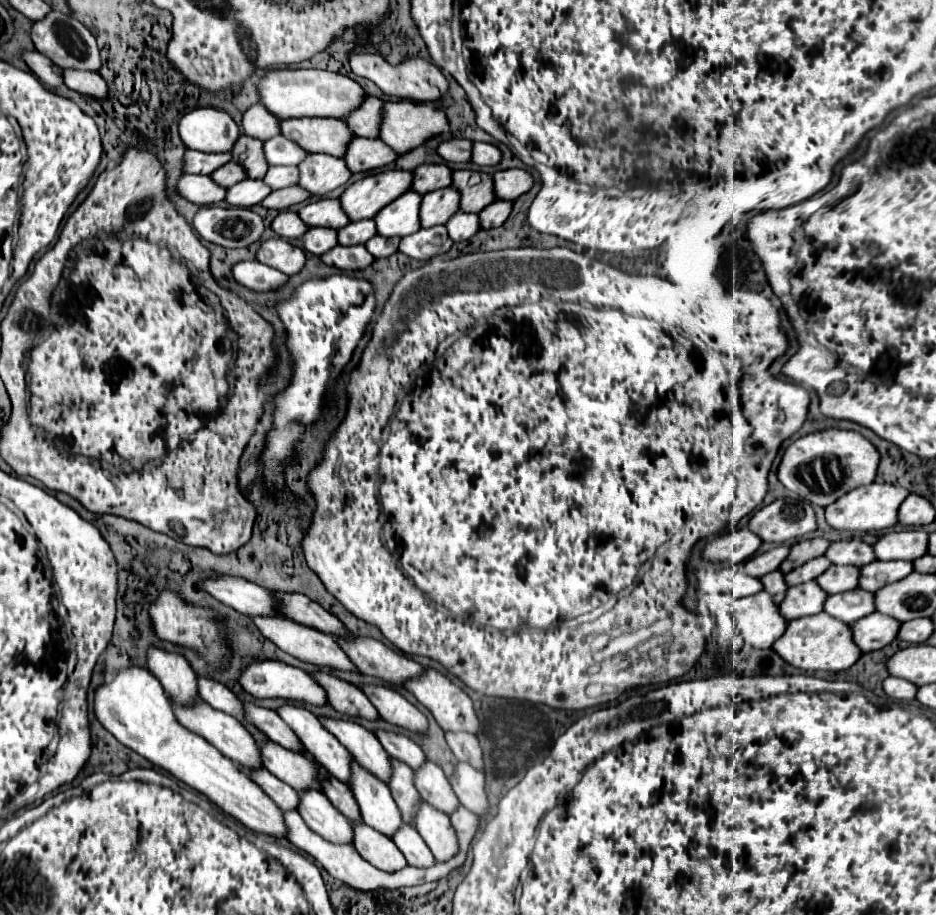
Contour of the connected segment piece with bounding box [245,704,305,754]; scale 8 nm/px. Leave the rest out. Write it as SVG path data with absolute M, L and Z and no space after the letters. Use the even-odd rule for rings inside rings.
M245 704L245 716L261 730L269 736L269 740L281 744L283 748L291 750L291 752L301 752L303 754L303 744L301 740L295 736L295 732L283 724L281 716L273 710L267 710L267 708L259 708L255 704Z

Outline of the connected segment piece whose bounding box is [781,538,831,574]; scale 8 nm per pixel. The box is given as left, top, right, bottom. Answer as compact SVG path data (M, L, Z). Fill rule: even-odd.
M809 538L809 540L799 540L793 548L791 548L791 556L783 562L781 570L787 574L795 568L799 568L803 562L809 562L813 558L819 558L827 552L827 548L831 546L829 540L825 538Z

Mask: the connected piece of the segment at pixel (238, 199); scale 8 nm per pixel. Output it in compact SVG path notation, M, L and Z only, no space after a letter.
M243 180L243 184L235 184L227 192L227 202L241 208L251 208L259 204L263 198L271 194L271 188L263 180Z

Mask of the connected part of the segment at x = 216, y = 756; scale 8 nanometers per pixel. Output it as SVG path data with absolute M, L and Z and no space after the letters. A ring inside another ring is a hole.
M131 666L117 672L115 682L99 686L95 692L95 716L121 744L205 794L225 814L233 816L249 830L273 838L287 838L283 810L251 780L251 776L241 772L213 744L179 724L161 682L149 670Z

